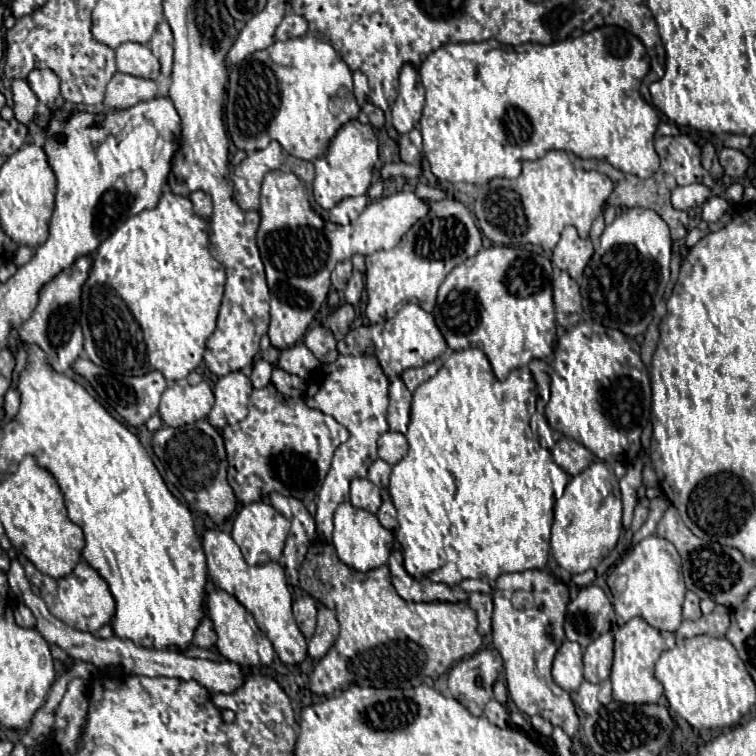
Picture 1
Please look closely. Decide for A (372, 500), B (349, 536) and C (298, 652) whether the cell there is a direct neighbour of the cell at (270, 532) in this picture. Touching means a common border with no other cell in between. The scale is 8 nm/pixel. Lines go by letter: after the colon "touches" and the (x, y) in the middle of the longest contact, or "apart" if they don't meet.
A: apart
B: apart
C: touches (244, 558)

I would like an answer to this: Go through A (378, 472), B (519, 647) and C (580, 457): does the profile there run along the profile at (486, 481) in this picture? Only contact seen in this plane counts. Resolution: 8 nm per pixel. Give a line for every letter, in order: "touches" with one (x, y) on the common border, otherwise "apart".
A: touches (389, 478)
B: touches (518, 572)
C: touches (558, 464)

